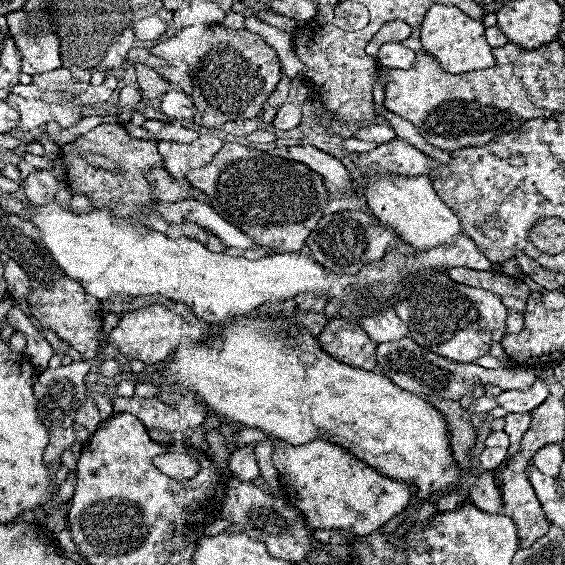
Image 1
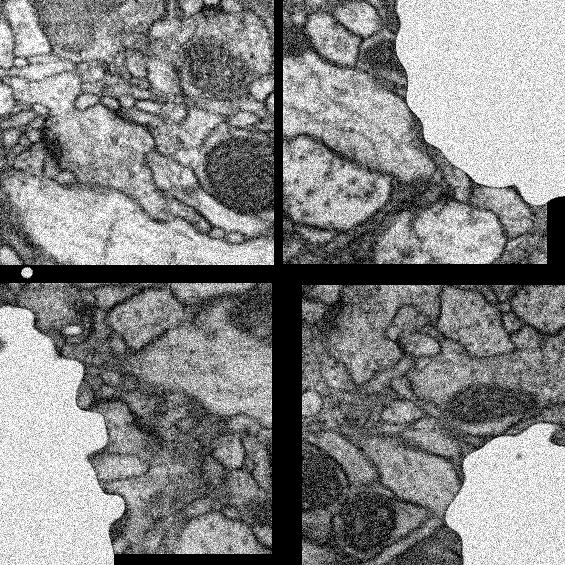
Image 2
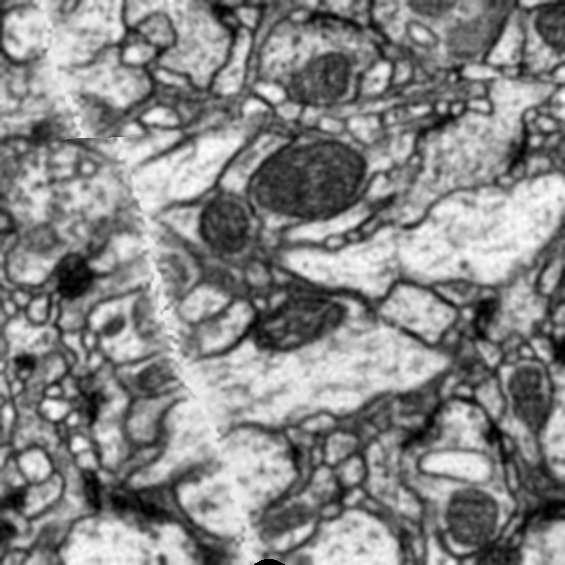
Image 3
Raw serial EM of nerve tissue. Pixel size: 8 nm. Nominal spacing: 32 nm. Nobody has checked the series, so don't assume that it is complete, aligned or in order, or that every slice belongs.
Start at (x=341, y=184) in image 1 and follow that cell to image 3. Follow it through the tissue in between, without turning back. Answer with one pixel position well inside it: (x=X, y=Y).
(x=236, y=180)

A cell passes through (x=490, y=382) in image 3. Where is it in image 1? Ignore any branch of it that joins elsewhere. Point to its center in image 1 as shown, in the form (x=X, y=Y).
(x=87, y=415)

